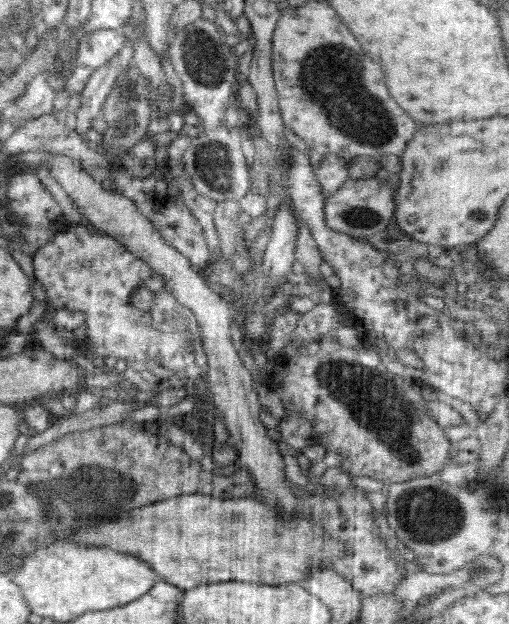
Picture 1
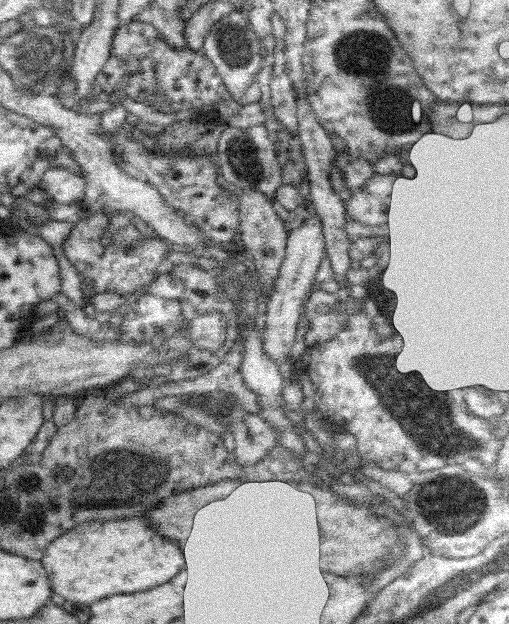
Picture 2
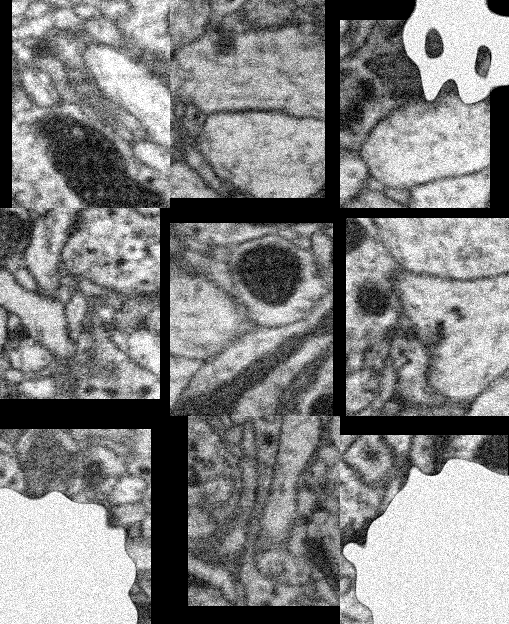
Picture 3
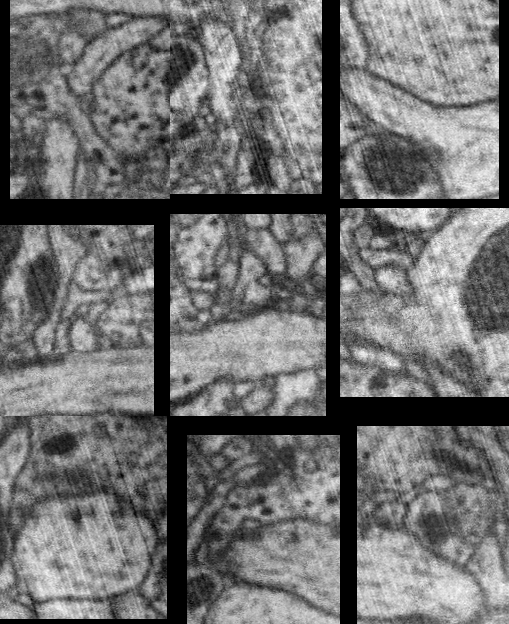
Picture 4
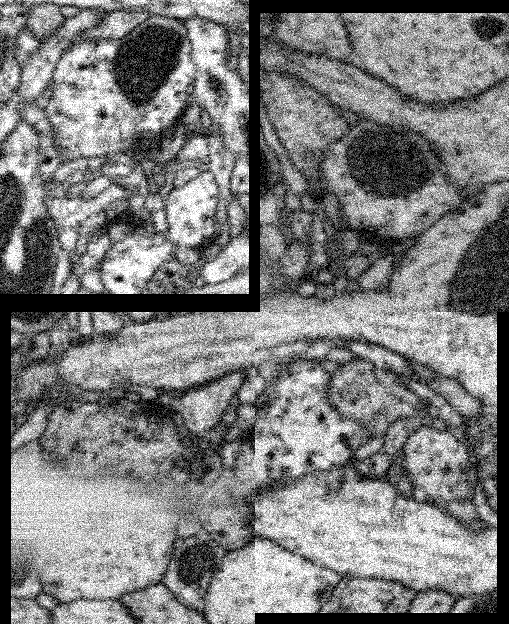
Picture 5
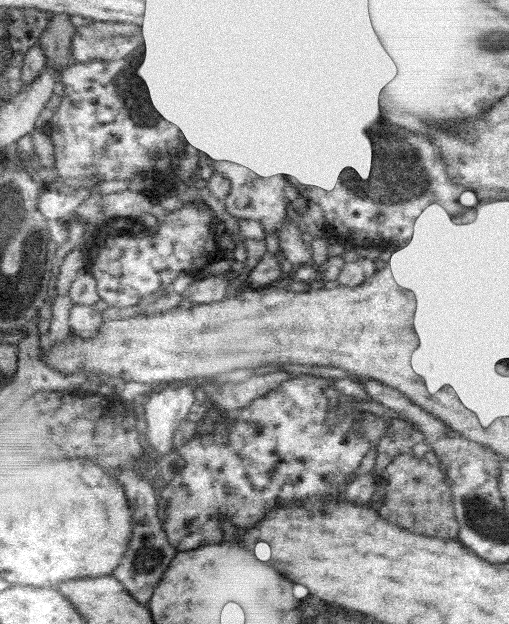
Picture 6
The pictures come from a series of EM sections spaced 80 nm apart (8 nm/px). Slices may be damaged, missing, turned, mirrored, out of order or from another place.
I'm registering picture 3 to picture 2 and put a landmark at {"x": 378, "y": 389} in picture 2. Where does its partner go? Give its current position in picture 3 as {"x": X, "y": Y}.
{"x": 41, "y": 147}

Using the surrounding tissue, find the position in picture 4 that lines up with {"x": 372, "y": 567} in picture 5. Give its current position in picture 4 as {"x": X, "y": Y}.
{"x": 392, "y": 613}

